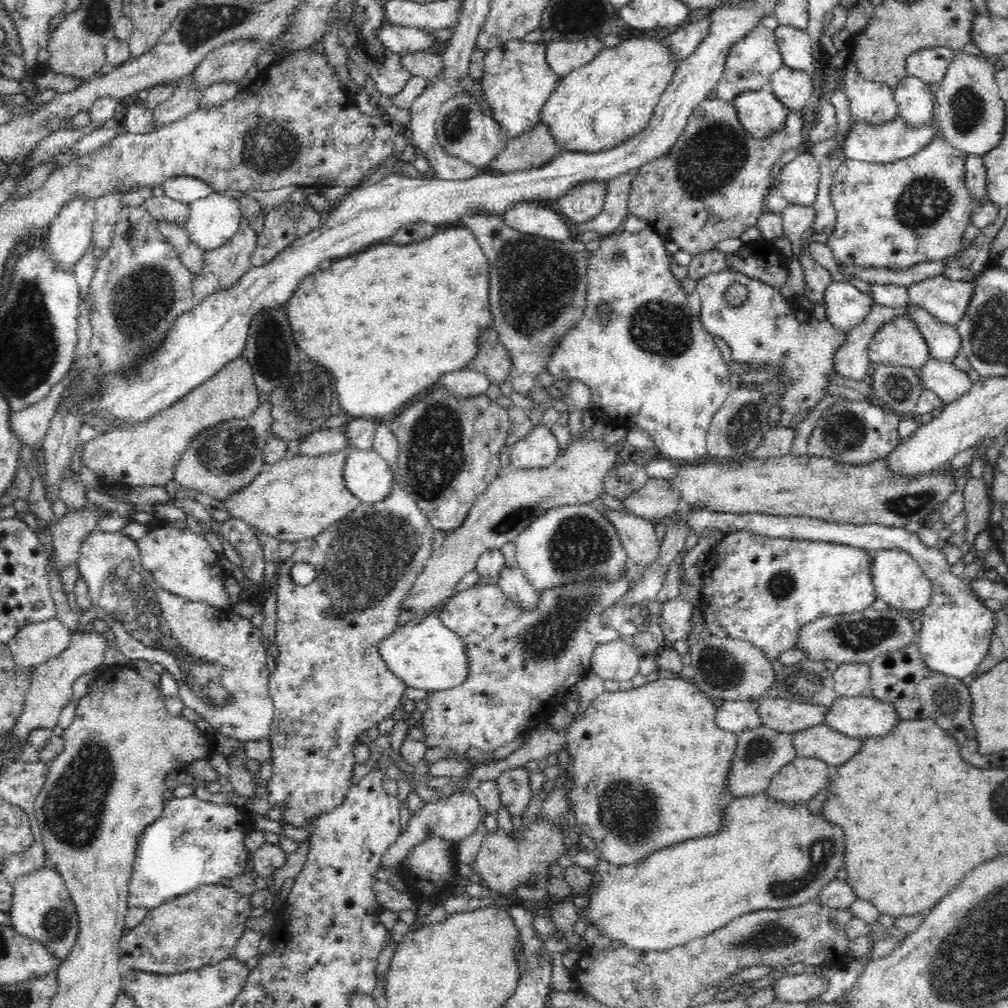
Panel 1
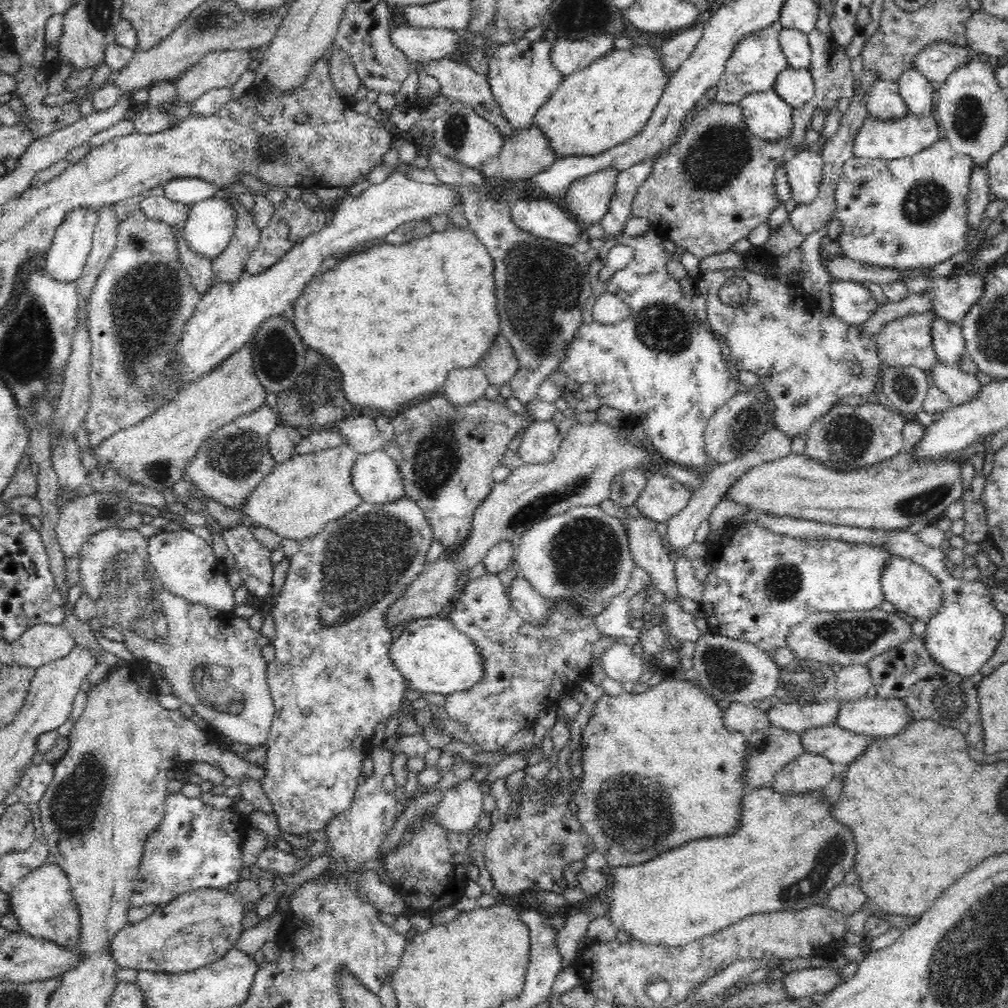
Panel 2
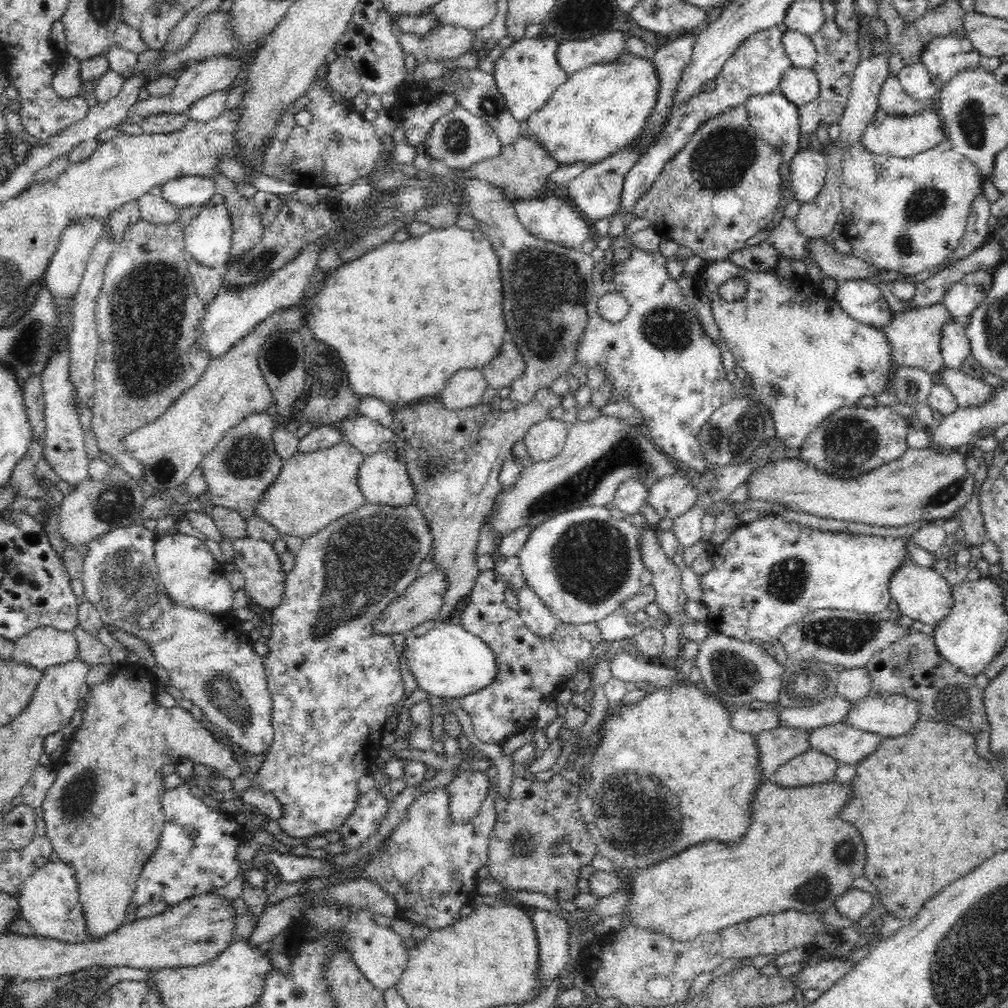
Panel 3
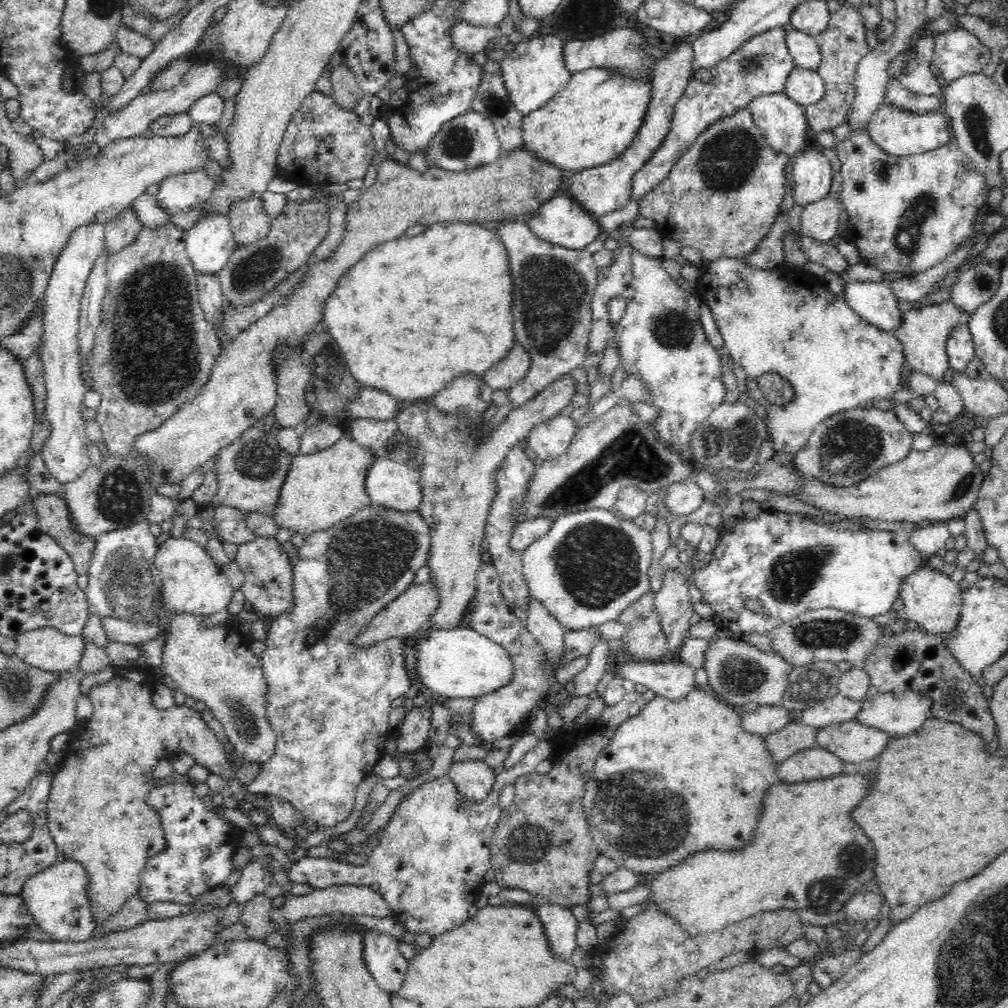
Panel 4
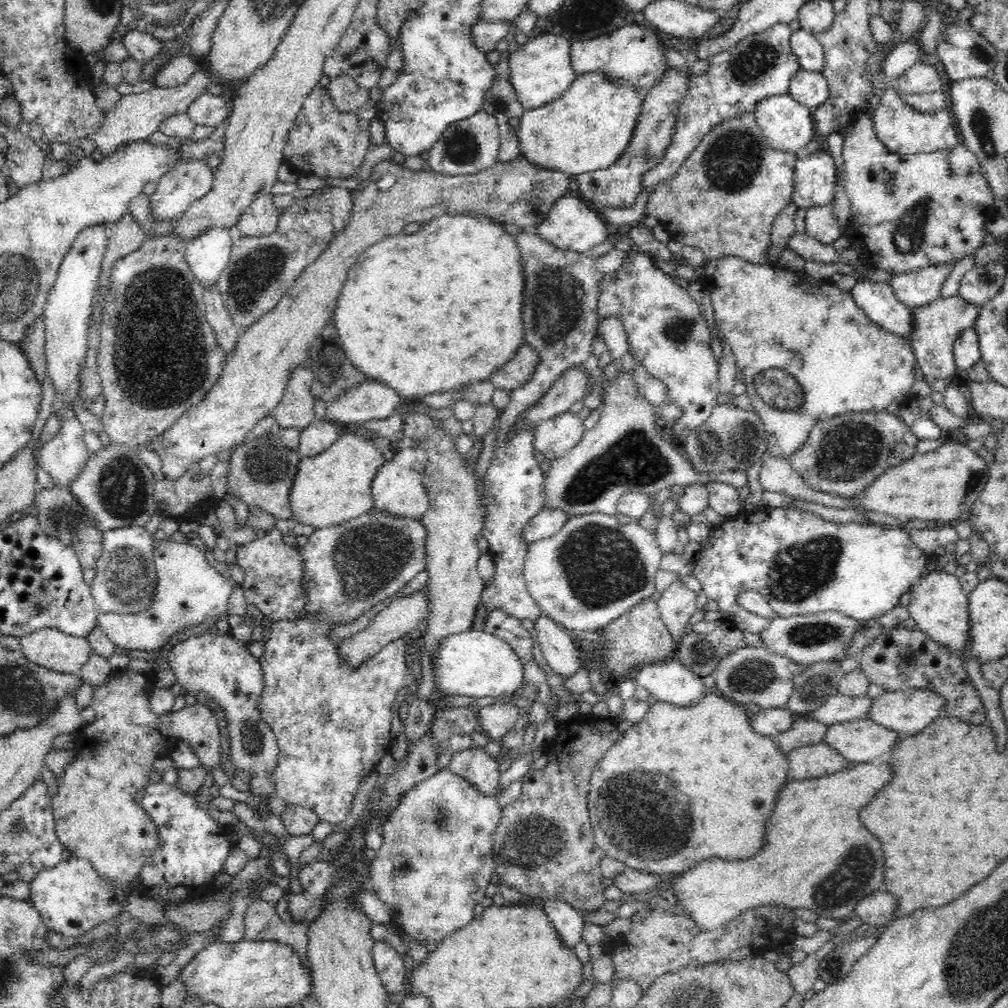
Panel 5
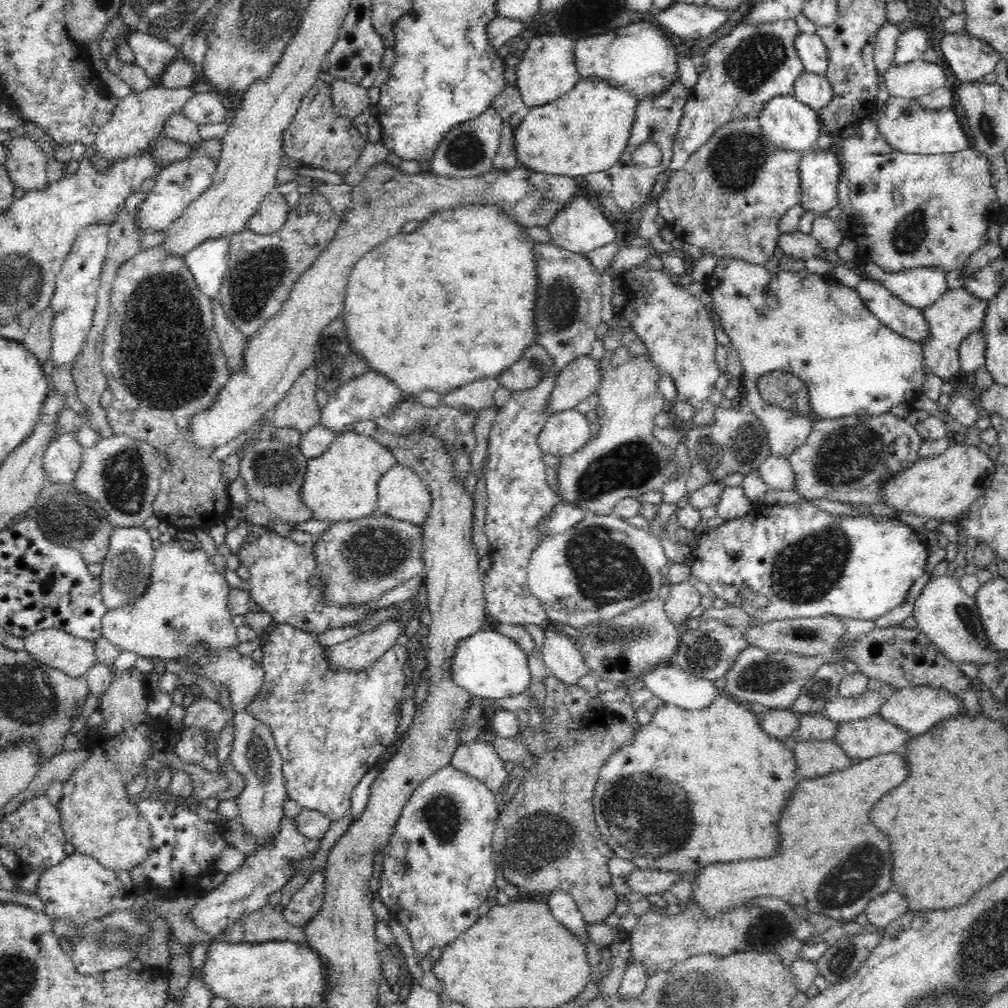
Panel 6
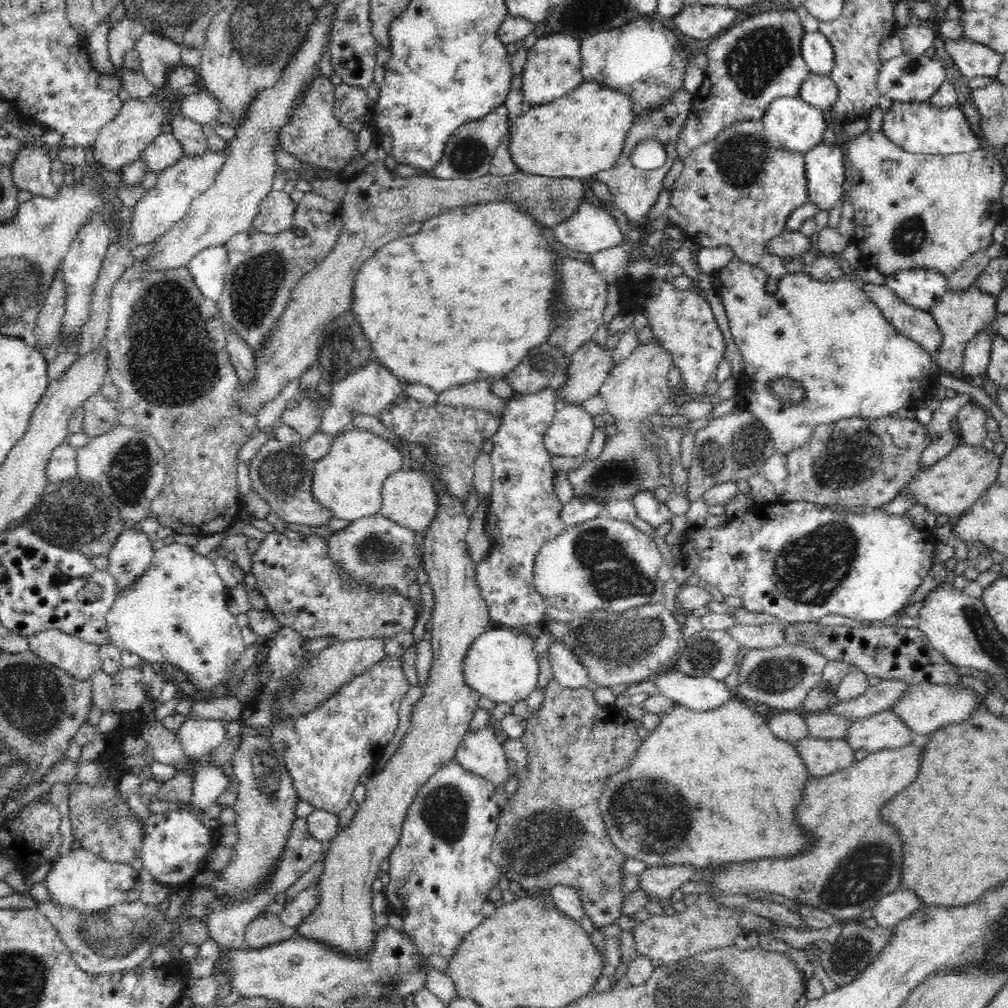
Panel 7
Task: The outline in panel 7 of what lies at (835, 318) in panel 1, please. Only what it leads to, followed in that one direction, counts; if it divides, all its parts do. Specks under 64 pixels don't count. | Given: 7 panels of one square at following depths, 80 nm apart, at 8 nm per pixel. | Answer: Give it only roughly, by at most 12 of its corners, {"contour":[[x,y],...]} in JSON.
{"contour":[[885,285],[862,291],[898,333],[931,355],[943,337],[930,313]]}

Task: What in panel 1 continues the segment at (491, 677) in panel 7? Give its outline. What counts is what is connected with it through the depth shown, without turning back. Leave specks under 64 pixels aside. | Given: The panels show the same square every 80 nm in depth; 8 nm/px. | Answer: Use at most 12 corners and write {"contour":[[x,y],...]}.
{"contour":[[436,614],[396,627],[378,654],[407,686],[448,690],[465,644]]}

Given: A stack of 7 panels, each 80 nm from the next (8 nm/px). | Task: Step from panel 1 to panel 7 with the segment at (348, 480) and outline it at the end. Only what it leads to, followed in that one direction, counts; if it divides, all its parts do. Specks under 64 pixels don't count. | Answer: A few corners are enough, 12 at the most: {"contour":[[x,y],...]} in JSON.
{"contour":[[414,468],[388,475],[381,515],[414,530],[420,585],[428,581],[421,541],[437,511],[437,494]]}

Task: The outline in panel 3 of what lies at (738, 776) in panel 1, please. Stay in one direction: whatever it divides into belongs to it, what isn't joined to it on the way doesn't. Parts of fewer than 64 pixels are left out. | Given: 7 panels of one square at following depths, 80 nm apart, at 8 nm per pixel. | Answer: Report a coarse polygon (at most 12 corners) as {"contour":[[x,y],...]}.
{"contour":[[780,726],[756,735],[762,781],[810,750],[812,729]]}

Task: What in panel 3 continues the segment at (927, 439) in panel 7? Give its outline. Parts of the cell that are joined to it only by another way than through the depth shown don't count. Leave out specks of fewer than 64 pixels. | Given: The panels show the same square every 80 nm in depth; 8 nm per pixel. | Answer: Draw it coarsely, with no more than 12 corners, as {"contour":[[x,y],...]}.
{"contour":[[845,406],[800,459],[844,480],[900,458],[909,422],[892,406]]}

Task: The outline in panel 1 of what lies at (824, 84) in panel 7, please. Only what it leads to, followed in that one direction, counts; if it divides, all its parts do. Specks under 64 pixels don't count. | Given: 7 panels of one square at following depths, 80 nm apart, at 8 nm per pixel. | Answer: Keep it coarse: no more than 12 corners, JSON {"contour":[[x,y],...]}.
{"contour":[[786,65],[769,89],[791,111],[807,106],[814,92],[810,72]]}

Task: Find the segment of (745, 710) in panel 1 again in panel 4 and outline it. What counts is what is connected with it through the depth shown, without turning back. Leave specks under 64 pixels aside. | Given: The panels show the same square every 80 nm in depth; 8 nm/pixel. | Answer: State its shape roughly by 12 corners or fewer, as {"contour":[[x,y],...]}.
{"contour":[[780,705],[741,711],[741,727],[767,735],[791,723]]}

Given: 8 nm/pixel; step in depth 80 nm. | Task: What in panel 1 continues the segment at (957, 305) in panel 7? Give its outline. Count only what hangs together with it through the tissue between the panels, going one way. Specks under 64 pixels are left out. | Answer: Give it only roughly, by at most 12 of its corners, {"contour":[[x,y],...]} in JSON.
{"contour":[[916,323],[880,326],[871,362],[919,370],[932,358]]}

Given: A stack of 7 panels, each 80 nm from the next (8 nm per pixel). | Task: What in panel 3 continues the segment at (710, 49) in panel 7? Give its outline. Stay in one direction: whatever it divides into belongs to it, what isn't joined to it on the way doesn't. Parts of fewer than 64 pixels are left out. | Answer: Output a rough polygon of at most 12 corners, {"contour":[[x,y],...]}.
{"contour":[[784,23],[744,39],[700,92],[672,111],[658,142],[624,175],[608,236],[701,122],[779,91],[793,67]]}

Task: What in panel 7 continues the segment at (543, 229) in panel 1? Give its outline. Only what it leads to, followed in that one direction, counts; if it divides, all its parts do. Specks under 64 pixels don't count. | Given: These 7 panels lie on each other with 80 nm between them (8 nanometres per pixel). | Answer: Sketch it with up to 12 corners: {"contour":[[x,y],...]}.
{"contour":[[593,198],[552,229],[560,244],[594,254],[624,244]]}

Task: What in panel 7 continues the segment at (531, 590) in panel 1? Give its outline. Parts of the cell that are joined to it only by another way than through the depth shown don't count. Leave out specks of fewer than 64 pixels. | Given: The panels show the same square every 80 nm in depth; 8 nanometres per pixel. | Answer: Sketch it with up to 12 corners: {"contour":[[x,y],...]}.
{"contour":[[558,639],[547,651],[554,679],[569,689],[586,687],[589,674]]}

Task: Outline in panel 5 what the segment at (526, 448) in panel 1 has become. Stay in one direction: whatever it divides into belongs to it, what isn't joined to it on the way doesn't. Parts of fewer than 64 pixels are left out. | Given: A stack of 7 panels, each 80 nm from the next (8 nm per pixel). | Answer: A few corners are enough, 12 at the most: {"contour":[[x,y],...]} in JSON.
{"contour":[[574,413],[542,421],[535,450],[550,461],[574,448],[587,431]]}

